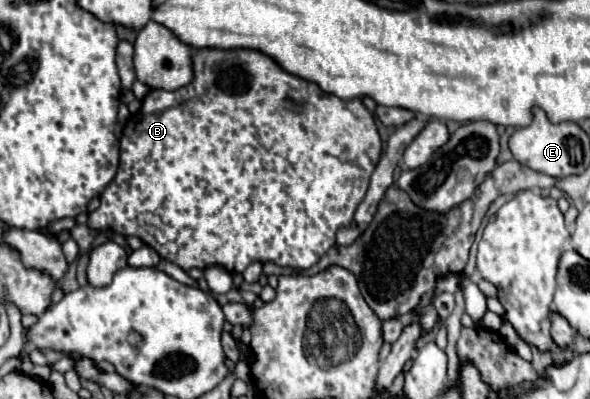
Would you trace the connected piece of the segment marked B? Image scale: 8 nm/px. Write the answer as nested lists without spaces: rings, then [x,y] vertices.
[[[197,48],[193,52],[195,78],[191,84],[167,92],[151,90],[141,104],[139,116],[131,116],[121,136],[121,160],[113,182],[101,194],[101,206],[89,214],[89,228],[103,230],[111,228],[125,236],[137,236],[147,246],[159,252],[161,258],[171,260],[183,270],[207,268],[211,264],[225,266],[229,272],[243,272],[251,262],[277,262],[279,266],[291,266],[307,270],[319,262],[319,258],[335,246],[335,232],[341,226],[351,226],[355,208],[365,198],[369,178],[381,156],[381,138],[373,120],[373,114],[363,106],[359,98],[341,100],[339,96],[323,92],[315,82],[297,78],[285,72],[271,56],[259,50],[219,50],[219,48]]]

